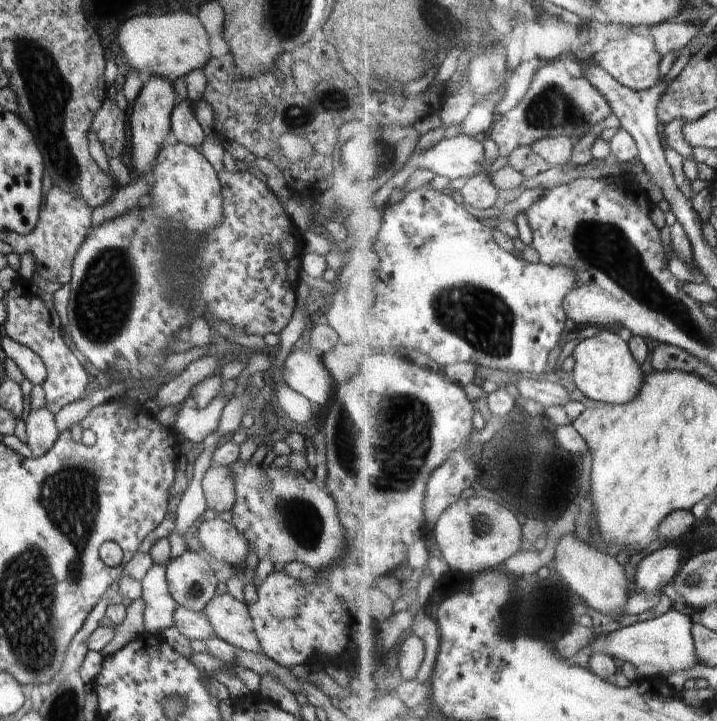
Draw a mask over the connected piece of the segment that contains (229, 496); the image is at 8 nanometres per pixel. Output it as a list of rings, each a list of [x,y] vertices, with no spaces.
[[[211,464],[206,469],[201,484],[210,516],[233,509],[235,488],[230,467],[222,468]]]

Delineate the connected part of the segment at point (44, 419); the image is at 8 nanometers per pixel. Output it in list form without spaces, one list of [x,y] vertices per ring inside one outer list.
[[[32,408],[26,416],[27,445],[36,457],[44,456],[56,444],[59,432],[55,423],[55,414],[48,408]]]

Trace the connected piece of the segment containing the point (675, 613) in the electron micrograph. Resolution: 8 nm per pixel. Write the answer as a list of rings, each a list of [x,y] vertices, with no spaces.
[[[672,608],[655,619],[642,621],[600,636],[594,642],[592,650],[593,652],[596,650],[606,652],[606,654],[610,654],[621,663],[632,662],[636,668],[640,668],[640,672],[645,676],[656,677],[663,675],[666,677],[701,664],[700,658],[698,658],[693,628],[693,616]]]

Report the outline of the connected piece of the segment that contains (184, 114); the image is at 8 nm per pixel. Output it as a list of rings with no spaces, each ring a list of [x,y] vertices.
[[[189,98],[186,101],[179,101],[174,106],[171,116],[171,131],[174,132],[178,143],[194,148],[202,146],[206,135],[196,119],[195,108],[191,105]]]

